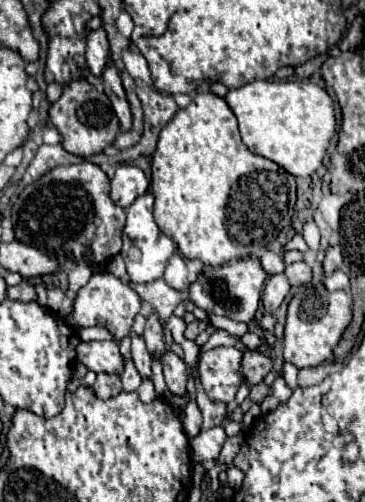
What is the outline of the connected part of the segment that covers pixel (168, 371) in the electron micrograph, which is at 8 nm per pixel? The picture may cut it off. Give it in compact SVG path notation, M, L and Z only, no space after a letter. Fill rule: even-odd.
M168 349L162 355L158 355L158 359L162 361L164 379L166 379L166 385L168 385L170 393L182 395L186 391L186 379L188 379L184 361L176 353L172 353Z

